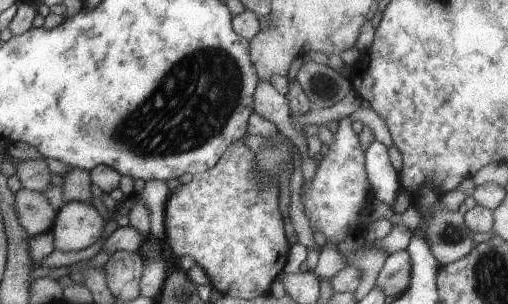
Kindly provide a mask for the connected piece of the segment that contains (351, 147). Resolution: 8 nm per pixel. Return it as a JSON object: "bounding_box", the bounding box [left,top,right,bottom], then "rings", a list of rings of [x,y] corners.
{"bounding_box":[301,116,373,243],"rings":[[[351,116],[340,120],[339,130],[327,156],[317,167],[311,184],[304,182],[301,192],[302,203],[310,220],[313,232],[321,231],[328,242],[337,243],[353,234],[357,224],[361,223],[361,208],[369,208],[373,200],[371,182],[365,164],[366,153],[361,149],[358,132],[352,127]]]}

